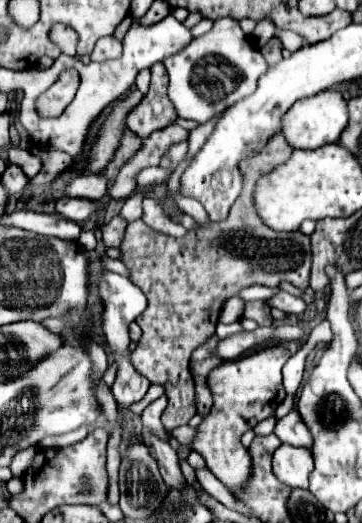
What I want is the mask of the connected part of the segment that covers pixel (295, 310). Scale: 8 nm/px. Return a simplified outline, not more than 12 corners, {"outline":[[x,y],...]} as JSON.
{"outline":[[277,292],[267,300],[271,308],[285,314],[303,314],[307,304],[303,298]]}

